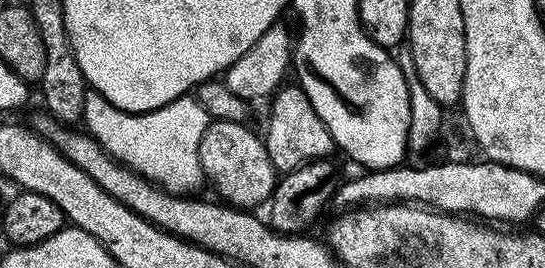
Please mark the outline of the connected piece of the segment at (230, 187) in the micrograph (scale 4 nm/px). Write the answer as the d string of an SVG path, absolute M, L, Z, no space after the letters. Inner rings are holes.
M209 121L200 145L200 166L205 179L212 181L213 188L221 194L219 197L233 207L263 207L278 181L278 171L270 160L265 139L261 135L259 138L244 122Z

